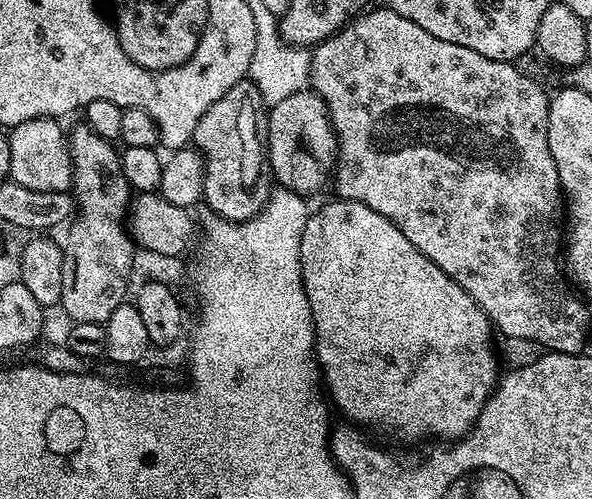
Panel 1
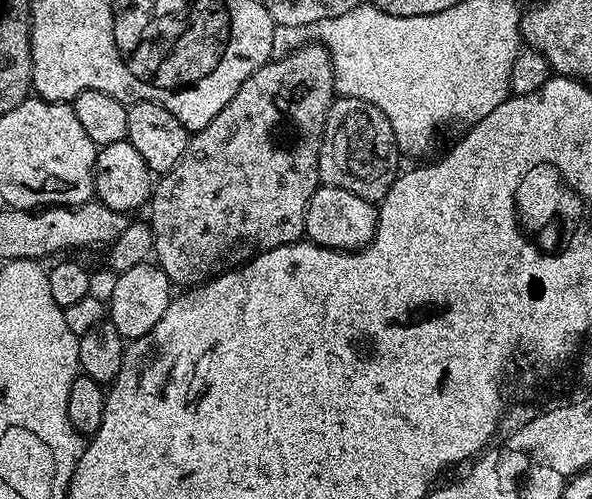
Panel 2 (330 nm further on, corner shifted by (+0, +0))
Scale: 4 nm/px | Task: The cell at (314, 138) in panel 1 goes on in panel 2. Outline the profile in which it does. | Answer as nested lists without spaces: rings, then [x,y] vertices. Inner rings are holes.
[[[358,97],[333,99],[324,119],[324,141],[320,143],[318,174],[321,185],[350,190],[358,198],[379,202],[401,171],[402,155],[386,114]]]

